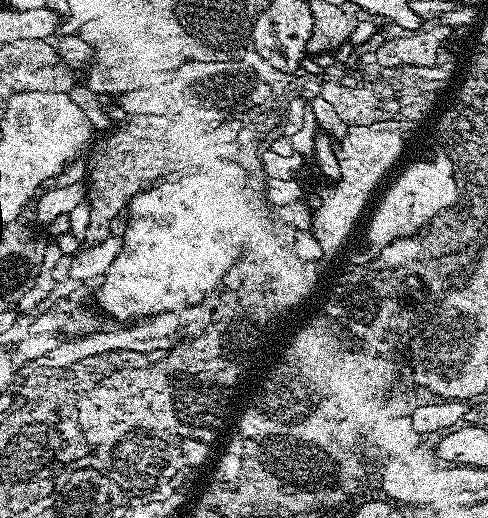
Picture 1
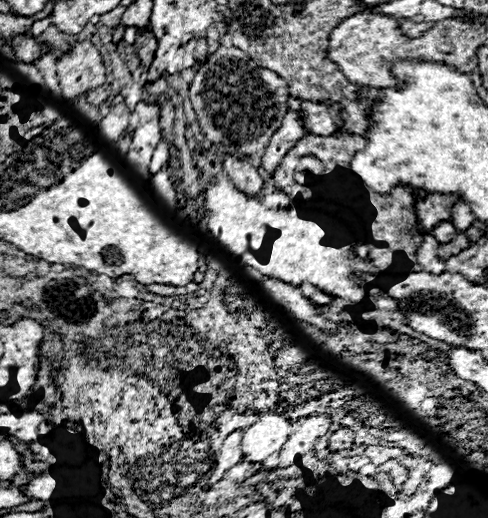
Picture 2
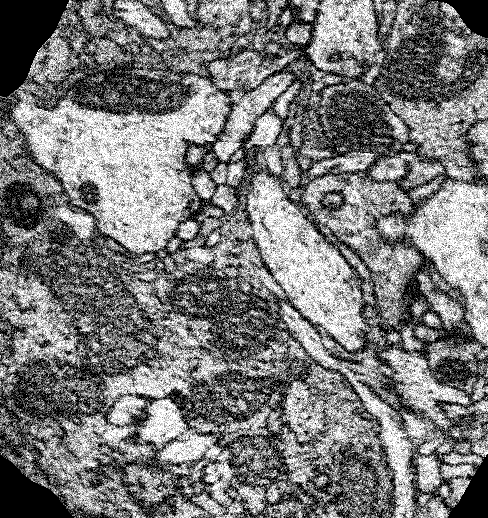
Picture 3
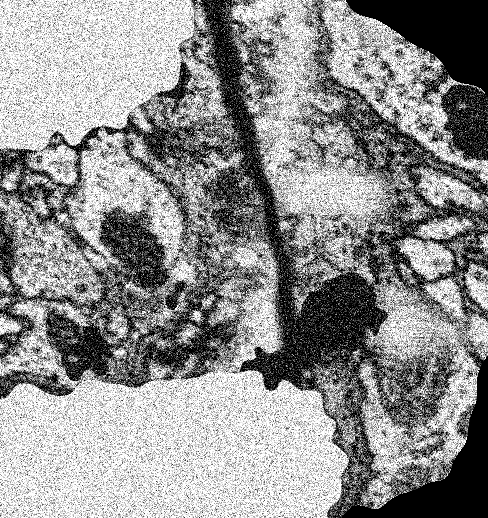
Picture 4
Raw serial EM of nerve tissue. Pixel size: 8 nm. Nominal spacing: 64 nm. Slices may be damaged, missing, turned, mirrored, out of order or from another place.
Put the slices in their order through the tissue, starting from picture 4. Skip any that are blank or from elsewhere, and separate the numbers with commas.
4, 1, 3, 2

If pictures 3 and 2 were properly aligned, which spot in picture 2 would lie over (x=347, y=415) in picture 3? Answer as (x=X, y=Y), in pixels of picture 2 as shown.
(x=417, y=372)

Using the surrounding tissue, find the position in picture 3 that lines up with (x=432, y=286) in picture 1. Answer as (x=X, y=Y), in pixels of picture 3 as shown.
(x=14, y=187)

